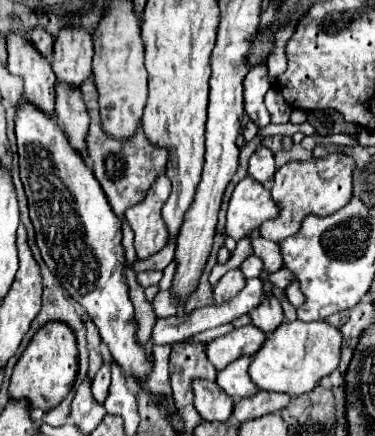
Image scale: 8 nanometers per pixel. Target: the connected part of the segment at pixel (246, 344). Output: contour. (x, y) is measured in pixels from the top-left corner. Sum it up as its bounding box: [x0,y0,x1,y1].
[206,324,266,370]

